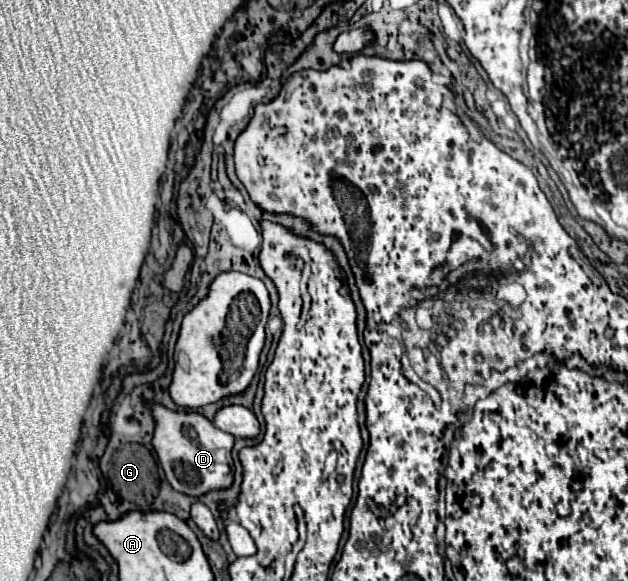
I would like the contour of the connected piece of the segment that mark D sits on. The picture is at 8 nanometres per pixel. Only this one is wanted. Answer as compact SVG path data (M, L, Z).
M148 402L148 406L152 410L152 418L156 424L152 434L152 446L160 458L166 480L172 484L174 490L198 498L208 490L220 490L232 484L232 434L218 430L206 416L202 416L196 410L170 410L158 402Z

